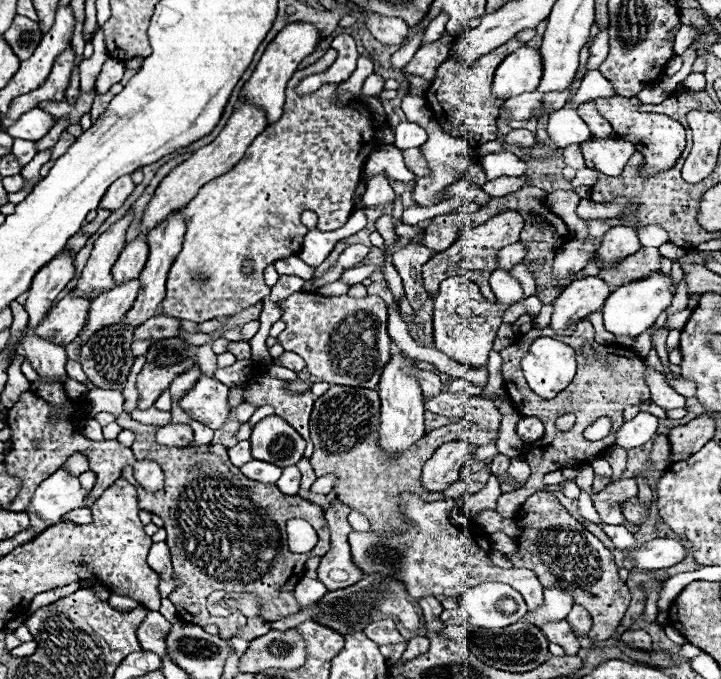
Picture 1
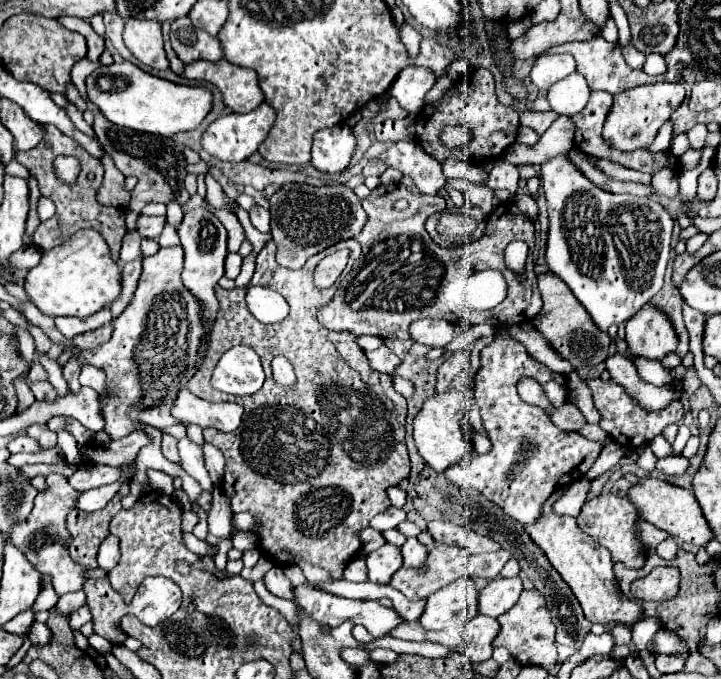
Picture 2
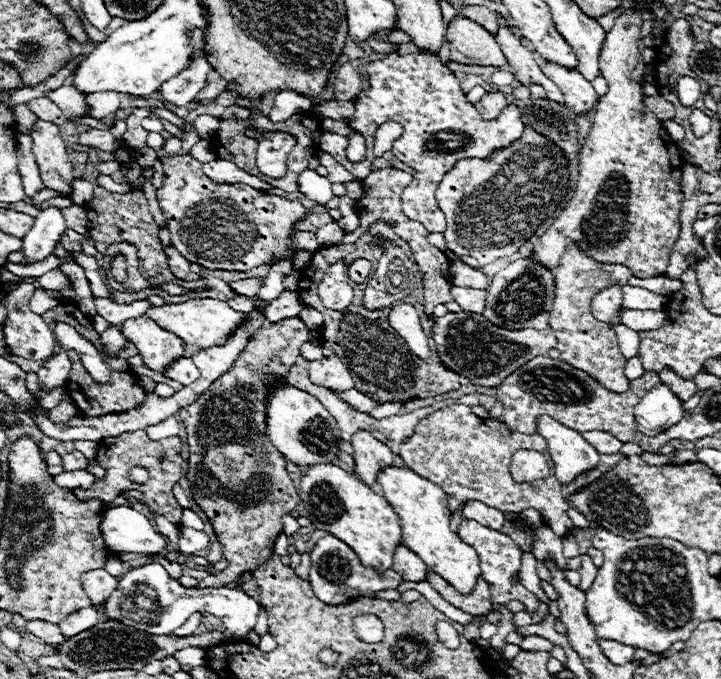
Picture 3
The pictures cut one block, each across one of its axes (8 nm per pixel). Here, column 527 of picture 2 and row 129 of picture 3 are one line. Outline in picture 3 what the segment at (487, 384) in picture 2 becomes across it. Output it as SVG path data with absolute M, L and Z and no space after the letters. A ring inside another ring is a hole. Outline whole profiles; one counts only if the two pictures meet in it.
M388 54L384 60L368 62L368 88L362 90L354 100L354 116L348 126L362 134L366 140L366 158L362 162L350 162L346 158L348 138L322 134L320 150L328 152L336 162L340 162L354 178L364 180L372 172L372 142L380 124L392 120L400 122L404 132L394 142L394 156L416 170L414 180L402 192L404 214L420 222L428 232L444 232L446 216L442 214L434 192L446 172L456 166L462 158L490 158L496 150L508 148L516 138L522 136L524 124L520 122L520 108L508 106L494 120L484 120L474 104L466 102L456 76L440 62L436 54Z

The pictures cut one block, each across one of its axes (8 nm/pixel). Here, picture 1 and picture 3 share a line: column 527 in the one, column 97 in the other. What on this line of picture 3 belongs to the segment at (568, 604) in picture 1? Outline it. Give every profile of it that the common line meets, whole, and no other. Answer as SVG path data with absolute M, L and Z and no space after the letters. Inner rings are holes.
M88 606L88 608L84 608L84 610L80 610L80 612L70 614L68 618L64 618L58 626L60 626L62 634L64 634L66 638L70 638L70 636L76 636L76 634L82 632L82 630L92 628L92 626L98 622L98 618L100 618L98 612L96 612L92 606Z

